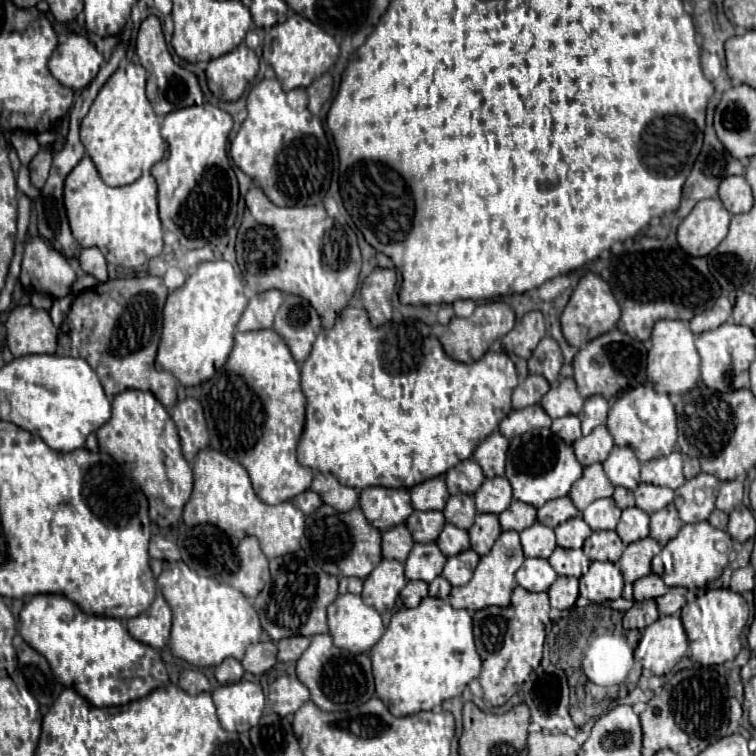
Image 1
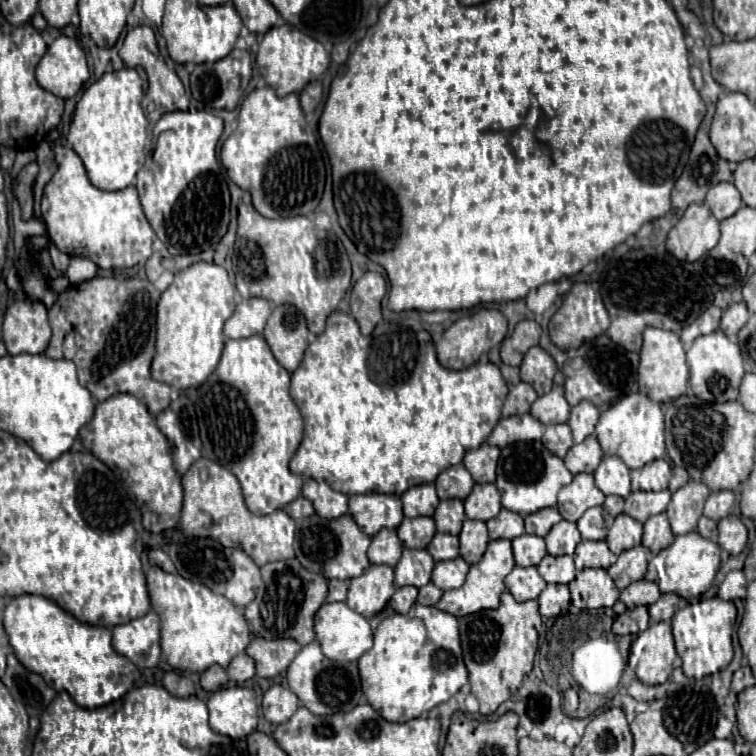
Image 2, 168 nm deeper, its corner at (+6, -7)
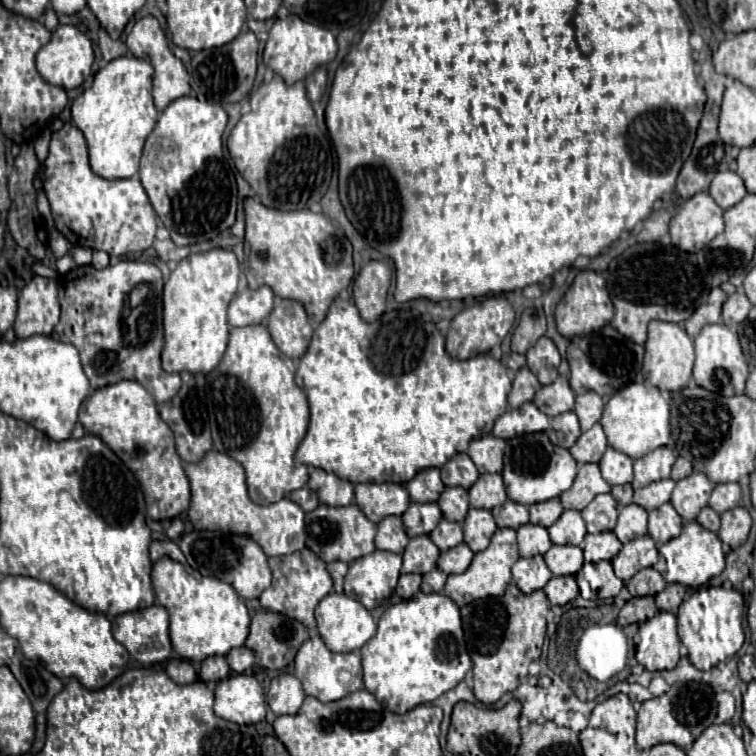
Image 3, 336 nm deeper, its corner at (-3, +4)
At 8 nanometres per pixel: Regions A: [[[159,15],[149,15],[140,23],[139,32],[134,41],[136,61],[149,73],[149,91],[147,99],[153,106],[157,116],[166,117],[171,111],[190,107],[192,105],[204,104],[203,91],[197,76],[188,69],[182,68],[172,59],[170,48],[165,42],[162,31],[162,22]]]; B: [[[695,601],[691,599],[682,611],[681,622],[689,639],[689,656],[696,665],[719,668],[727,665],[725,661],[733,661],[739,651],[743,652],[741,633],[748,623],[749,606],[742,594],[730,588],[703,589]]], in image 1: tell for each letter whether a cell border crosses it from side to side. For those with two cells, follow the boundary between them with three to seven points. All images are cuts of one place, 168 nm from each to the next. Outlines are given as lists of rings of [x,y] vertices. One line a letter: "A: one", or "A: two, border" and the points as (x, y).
A: one
B: one

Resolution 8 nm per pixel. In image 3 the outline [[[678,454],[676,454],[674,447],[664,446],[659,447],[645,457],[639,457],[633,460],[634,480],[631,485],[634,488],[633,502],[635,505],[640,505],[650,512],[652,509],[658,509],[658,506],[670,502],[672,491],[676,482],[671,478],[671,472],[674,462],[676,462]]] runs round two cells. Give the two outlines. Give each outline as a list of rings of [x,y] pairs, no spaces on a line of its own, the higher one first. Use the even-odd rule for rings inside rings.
[[[664,446],[648,453],[645,457],[633,460],[634,480],[631,483],[633,488],[671,478],[677,456],[674,447]]]
[[[669,478],[635,488],[633,502],[635,505],[640,505],[640,507],[646,509],[646,512],[658,509],[658,506],[670,502],[674,486],[676,486],[676,482],[672,478]]]

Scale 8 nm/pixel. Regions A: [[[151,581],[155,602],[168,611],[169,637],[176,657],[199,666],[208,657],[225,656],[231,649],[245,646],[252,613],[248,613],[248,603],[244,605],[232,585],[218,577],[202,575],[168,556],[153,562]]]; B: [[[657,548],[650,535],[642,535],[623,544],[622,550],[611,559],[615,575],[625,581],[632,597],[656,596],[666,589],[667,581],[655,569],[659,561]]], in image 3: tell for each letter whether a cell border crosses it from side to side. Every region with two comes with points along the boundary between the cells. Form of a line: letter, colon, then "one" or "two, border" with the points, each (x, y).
A: one
B: two, border (654, 568), (651, 566), (640, 568), (625, 582)

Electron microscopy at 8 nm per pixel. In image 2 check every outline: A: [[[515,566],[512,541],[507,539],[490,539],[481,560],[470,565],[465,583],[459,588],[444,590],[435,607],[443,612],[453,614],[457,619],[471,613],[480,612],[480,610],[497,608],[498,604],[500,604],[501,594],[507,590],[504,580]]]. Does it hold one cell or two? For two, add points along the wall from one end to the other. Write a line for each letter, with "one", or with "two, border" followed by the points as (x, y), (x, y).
A: one

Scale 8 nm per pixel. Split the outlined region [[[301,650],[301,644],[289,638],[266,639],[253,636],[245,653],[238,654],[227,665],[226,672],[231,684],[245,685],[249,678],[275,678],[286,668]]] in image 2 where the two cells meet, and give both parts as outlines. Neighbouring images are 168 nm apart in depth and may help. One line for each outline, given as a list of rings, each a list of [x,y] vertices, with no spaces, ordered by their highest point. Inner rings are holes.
[[[253,636],[244,654],[255,661],[255,678],[275,678],[279,672],[285,674],[286,668],[301,650],[301,644],[289,638],[266,639]]]
[[[238,654],[231,659],[229,665],[227,665],[226,672],[228,673],[228,678],[231,684],[245,685],[249,683],[249,678],[255,678],[256,675],[256,665],[255,661],[247,656],[247,654]]]

